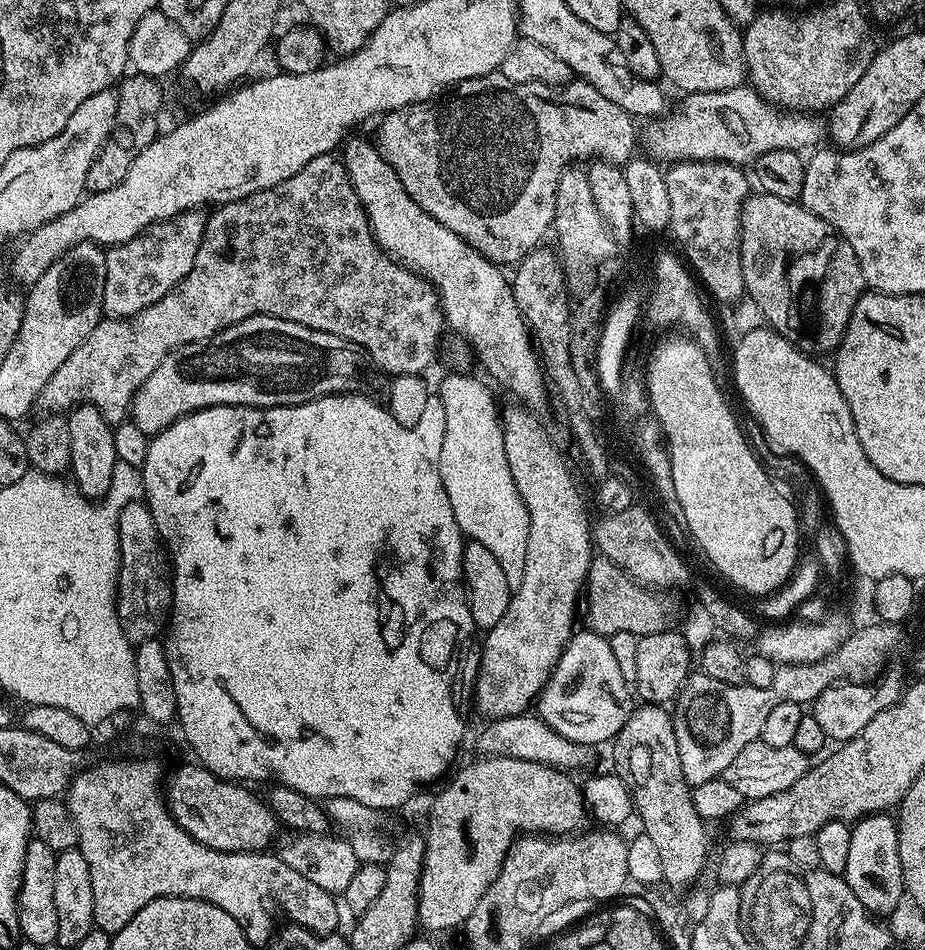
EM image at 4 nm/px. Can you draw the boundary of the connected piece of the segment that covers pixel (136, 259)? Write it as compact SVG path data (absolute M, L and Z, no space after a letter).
M191 208L188 212L151 224L145 232L140 232L124 244L111 245L106 252L106 286L102 290L103 315L108 318L127 318L146 310L146 306L170 294L170 290L174 290L174 286L178 286L178 282L182 282L182 278L190 274L207 225L208 216L199 208Z

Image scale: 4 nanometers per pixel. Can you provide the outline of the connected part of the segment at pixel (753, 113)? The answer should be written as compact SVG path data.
M751 86L721 92L694 92L683 99L677 112L669 111L649 123L652 125L648 128L648 148L653 152L649 153L657 161L717 160L748 166L770 150L803 153L804 148L815 149L826 136L826 124L819 115L781 110Z

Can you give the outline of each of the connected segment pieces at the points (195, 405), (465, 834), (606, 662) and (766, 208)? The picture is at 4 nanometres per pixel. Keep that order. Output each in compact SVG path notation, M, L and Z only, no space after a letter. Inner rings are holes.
M247 316L229 328L222 328L210 338L190 342L181 348L175 348L142 382L136 392L130 409L131 423L136 423L140 432L155 434L175 420L189 416L203 408L214 406L246 406L247 408L277 408L291 404L304 404L308 400L317 400L323 396L335 396L342 392L363 393L372 380L373 365L363 350L349 340L326 334L322 330L310 330L298 322L273 316Z
M485 756L476 758L473 764L468 764L440 793L433 795L433 804L426 812L428 817L428 833L423 833L424 842L424 869L420 875L420 922L419 927L424 928L428 932L444 932L447 928L459 929L463 925L466 918L470 918L470 914L474 910L474 906L478 906L482 894L486 894L486 890L490 890L490 886L498 878L500 867L504 864L506 854L510 850L510 846L515 842L516 837L521 834L547 834L549 836L567 836L576 834L585 827L584 823L589 823L590 813L587 804L584 803L584 794L579 783L575 784L571 780L571 775L565 771L548 767L547 764L539 764L538 762L530 762L522 758L510 758L509 756Z
M576 630L552 667L546 686L536 697L534 712L546 726L562 734L562 738L589 746L607 745L616 739L634 711L631 695L630 681L622 678L622 669L610 650L608 637Z
M760 190L749 195L742 206L742 214L740 215L740 261L742 262L742 272L744 274L744 291L747 299L756 304L761 312L763 319L781 336L787 336L789 340L795 342L800 351L805 354L811 354L813 357L820 358L823 352L828 354L835 353L836 348L842 342L846 326L850 322L850 314L854 310L854 306L858 302L858 298L863 296L866 291L864 275L858 266L858 258L854 254L854 250L848 243L844 241L844 237L832 228L822 218L818 218L818 214L814 214L803 204L795 200L783 200L782 198L774 198L774 194Z

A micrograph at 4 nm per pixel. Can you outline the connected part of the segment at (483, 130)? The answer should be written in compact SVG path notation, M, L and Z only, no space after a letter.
M573 78L568 83L559 86L516 82L516 96L506 94L506 96L498 98L498 104L484 106L484 110L478 110L476 120L472 116L472 122L466 122L466 128L458 130L456 138L436 136L440 132L432 132L432 128L422 130L422 126L418 126L418 124L414 124L410 120L404 120L400 116L400 108L387 113L380 122L380 129L376 132L376 138L374 137L374 144L382 154L384 161L398 174L406 194L419 202L422 210L426 210L426 214L430 214L435 220L442 222L442 226L446 226L449 231L458 234L471 248L478 249L487 260L501 266L507 266L507 264L512 264L511 266L519 265L524 256L543 241L540 239L544 235L549 235L555 218L556 187L558 186L560 174L565 168L569 167L573 162L584 162L580 160L586 159L587 156L590 156L589 158L599 158L601 161L608 161L617 166L623 166L633 159L635 152L632 151L636 148L637 121L634 117L626 114L626 110L622 110L622 106L614 106L614 102L610 102L610 98L602 98L602 94L598 94L598 90L594 90L594 86L590 86L585 80L579 78Z

